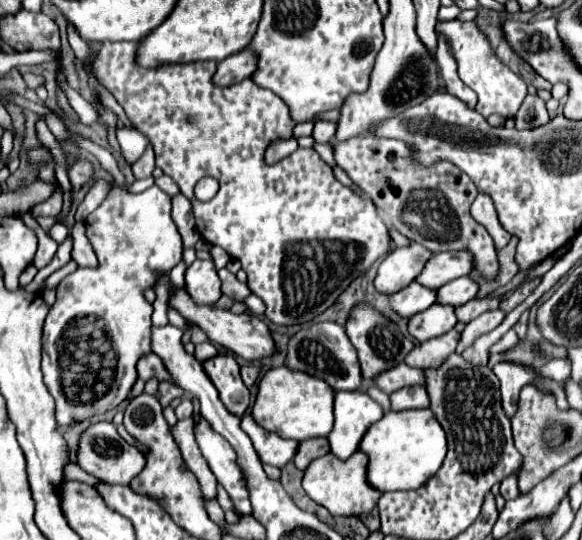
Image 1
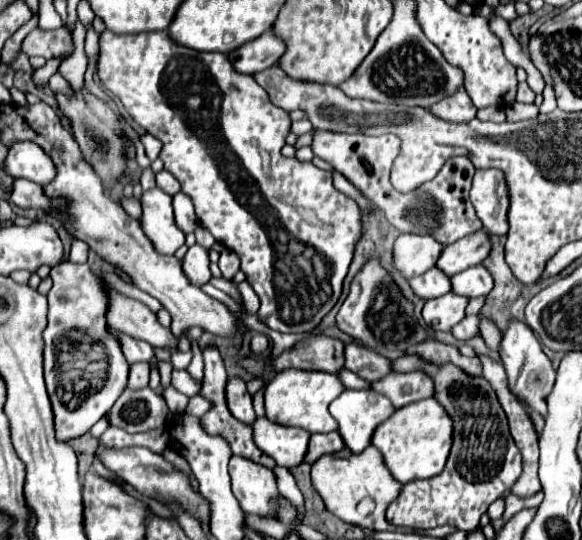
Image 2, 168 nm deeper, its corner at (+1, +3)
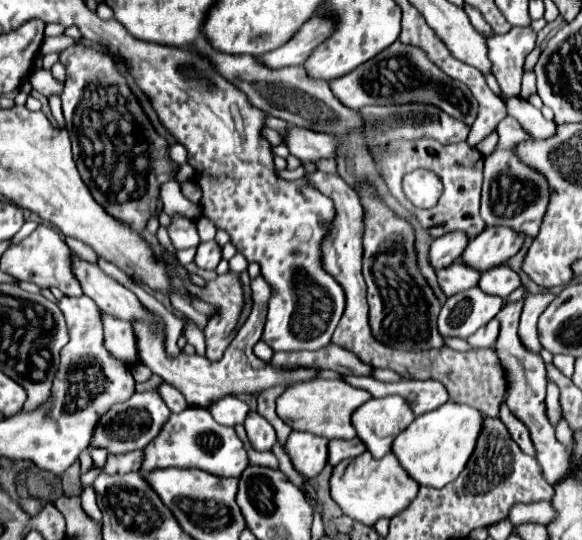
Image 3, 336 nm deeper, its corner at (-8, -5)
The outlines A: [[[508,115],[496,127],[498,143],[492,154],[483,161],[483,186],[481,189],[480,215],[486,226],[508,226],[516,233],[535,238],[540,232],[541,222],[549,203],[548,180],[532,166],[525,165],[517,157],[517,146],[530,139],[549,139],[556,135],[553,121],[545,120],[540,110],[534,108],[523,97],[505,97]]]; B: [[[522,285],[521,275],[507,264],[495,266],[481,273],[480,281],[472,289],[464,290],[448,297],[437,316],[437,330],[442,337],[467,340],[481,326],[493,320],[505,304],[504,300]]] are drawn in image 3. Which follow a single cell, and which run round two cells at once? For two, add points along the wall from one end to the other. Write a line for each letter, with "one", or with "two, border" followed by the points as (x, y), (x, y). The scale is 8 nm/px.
A: two, border (508, 115), (511, 115), (531, 138)
B: two, border (477, 286), (486, 293), (504, 299)

